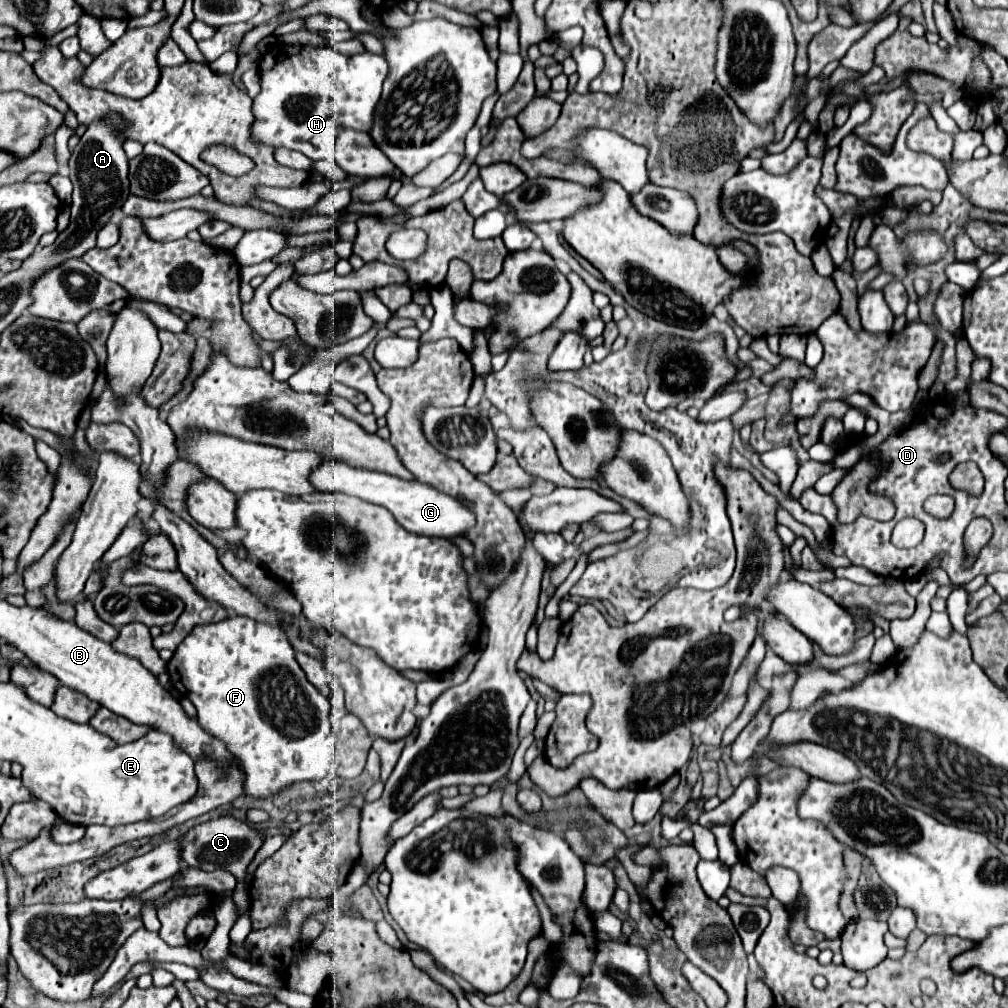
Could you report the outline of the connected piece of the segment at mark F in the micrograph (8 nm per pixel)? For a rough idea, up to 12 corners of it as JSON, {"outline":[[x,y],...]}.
{"outline":[[195,626],[167,664],[247,796],[319,780],[329,700],[283,630]]}

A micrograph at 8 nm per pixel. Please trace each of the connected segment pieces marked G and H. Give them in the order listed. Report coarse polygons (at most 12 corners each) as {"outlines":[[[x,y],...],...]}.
{"outlines":[[[315,466],[315,490],[387,508],[409,532],[463,536],[473,512],[423,482]],[[275,44],[253,134],[331,156],[371,132],[387,60]]]}

